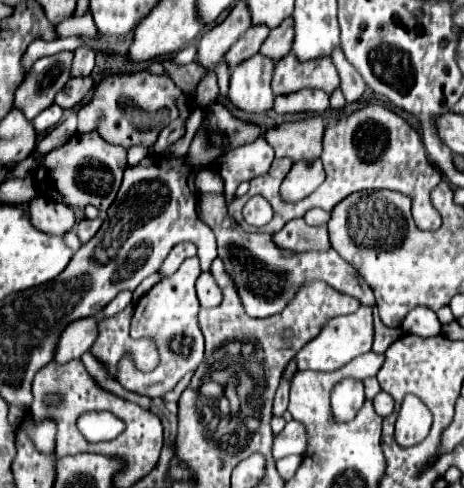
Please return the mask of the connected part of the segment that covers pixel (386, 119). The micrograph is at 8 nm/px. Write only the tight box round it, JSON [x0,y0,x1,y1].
[229,105,443,233]

